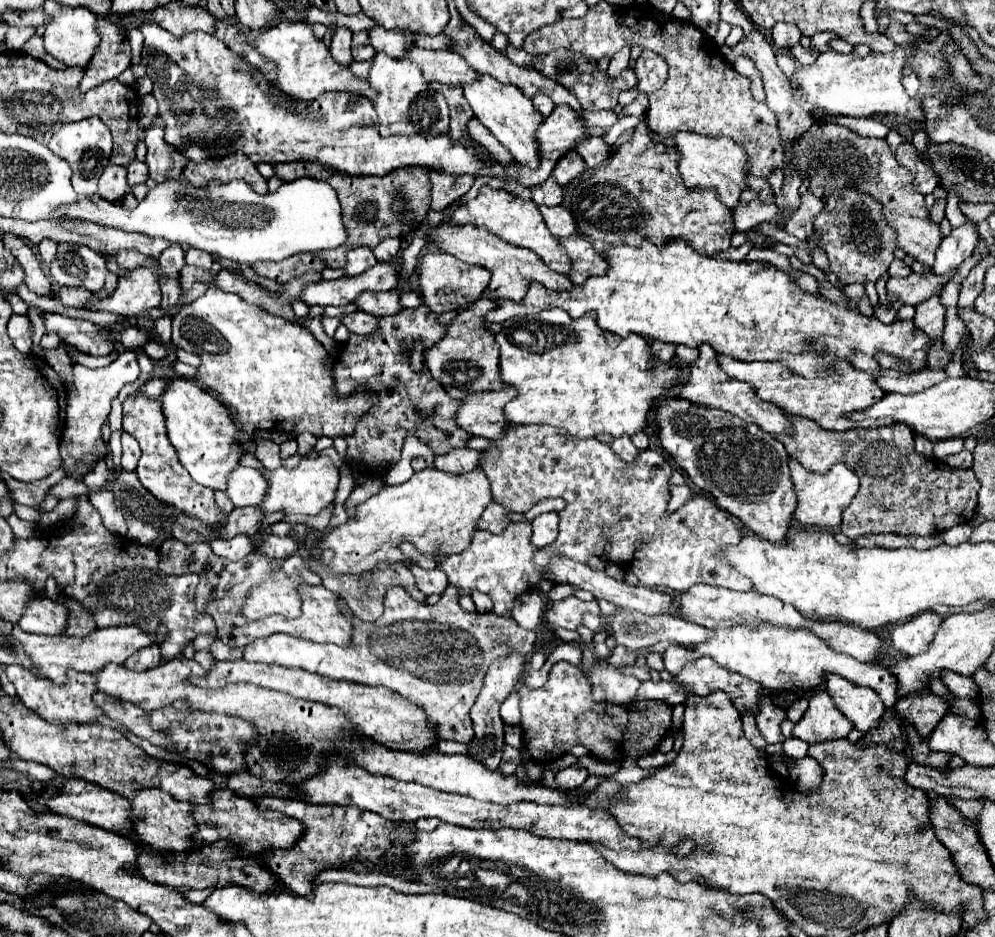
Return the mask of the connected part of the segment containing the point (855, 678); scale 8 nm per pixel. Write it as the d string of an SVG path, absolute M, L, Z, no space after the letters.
M740 622L732 628L720 628L714 630L714 636L706 642L696 644L694 648L684 648L680 644L672 644L664 652L664 666L672 676L678 676L680 670L702 656L710 656L716 664L720 664L726 670L732 670L736 674L742 674L744 678L758 682L760 686L768 690L784 690L784 688L800 688L808 690L810 686L820 686L820 682L826 678L826 674L838 674L858 686L868 686L878 692L886 708L892 708L896 698L896 678L882 668L872 666L870 662L860 662L848 654L840 654L826 646L822 638L812 634L806 628L784 628L774 626L770 622L760 624L748 624Z

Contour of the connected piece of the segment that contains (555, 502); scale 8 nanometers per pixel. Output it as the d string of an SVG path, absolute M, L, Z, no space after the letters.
M561 498L556 499L547 499L544 502L540 502L540 504L536 504L532 510L528 510L524 516L528 518L528 520L532 520L532 518L536 518L538 514L542 514L542 512L550 512L550 511L561 511L566 506L566 503Z

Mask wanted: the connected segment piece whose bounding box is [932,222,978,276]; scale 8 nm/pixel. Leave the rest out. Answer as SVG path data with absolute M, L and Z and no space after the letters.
M972 222L954 228L936 250L936 262L932 266L932 272L938 276L952 274L972 254L976 242L978 242L978 234Z

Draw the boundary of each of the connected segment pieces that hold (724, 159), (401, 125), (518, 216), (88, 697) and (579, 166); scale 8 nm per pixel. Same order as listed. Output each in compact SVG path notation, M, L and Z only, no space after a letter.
M674 132L670 142L674 144L678 152L678 170L682 174L682 180L688 188L698 190L714 190L718 194L718 200L734 210L738 206L738 198L744 190L744 176L746 176L746 158L742 146L736 146L730 138L708 138L694 132Z
M378 52L372 58L372 68L368 76L370 86L378 92L374 98L374 110L378 114L378 120L382 124L382 134L392 136L392 134L440 134L440 130L448 130L448 104L442 94L430 88L430 84L424 80L420 74L418 66L412 66L410 62L400 62L396 58L386 56L384 52Z
M482 186L480 194L476 198L454 208L448 222L452 226L472 224L478 228L486 228L488 232L496 234L498 238L502 238L504 242L508 242L512 246L520 246L520 248L528 248L528 250L536 252L550 270L560 272L560 274L568 274L568 270L570 270L568 254L564 254L564 250L560 250L558 238L548 232L544 218L540 216L540 212L532 200L522 200L506 190L494 190L490 186Z
M6 666L6 676L14 684L18 698L26 704L26 708L34 710L38 716L42 716L48 722L90 722L96 716L100 716L100 708L94 706L92 694L96 692L96 686L92 682L92 674L68 670L66 684L54 684L46 678L36 678L32 672L24 670L22 666Z
M566 152L556 162L556 166L552 170L552 176L560 186L564 186L564 184L570 184L576 176L580 176L584 172L584 168L586 168L586 164L576 152Z

